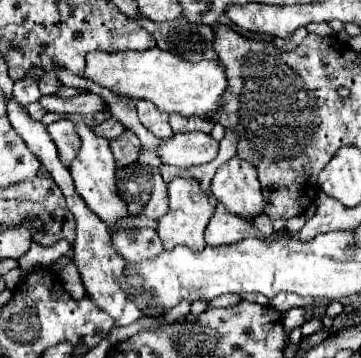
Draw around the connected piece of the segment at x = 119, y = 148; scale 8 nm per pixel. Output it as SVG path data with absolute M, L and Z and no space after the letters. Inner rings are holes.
M128 129L118 139L110 141L110 149L112 149L114 159L116 159L116 163L120 167L134 163L140 157L140 153L142 153L140 139L132 131L128 131Z

